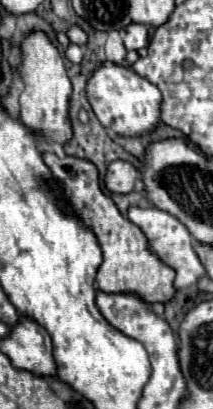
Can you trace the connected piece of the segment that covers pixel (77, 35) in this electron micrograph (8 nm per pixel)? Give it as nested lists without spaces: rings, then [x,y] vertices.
[[[73,25],[73,27],[67,29],[67,37],[69,37],[71,43],[81,45],[81,47],[87,43],[87,35],[85,35],[85,31],[83,31],[81,27],[77,27],[77,25]]]

